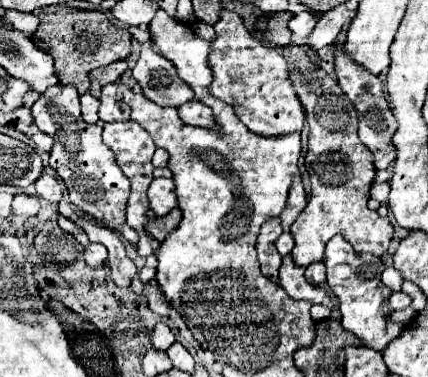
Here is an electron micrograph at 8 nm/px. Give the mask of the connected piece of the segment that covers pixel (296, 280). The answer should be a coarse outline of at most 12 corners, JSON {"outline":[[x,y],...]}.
{"outline":[[291,255],[283,257],[279,285],[291,299],[325,305],[333,311],[333,299],[321,287],[303,277]]}

